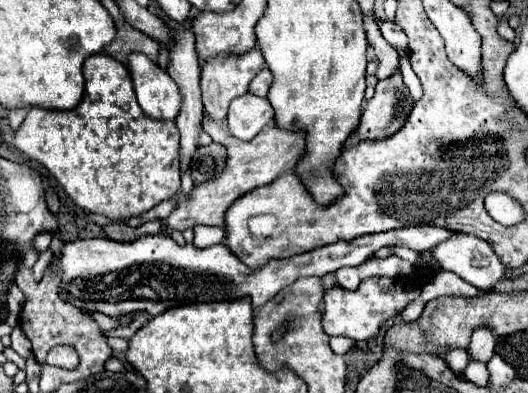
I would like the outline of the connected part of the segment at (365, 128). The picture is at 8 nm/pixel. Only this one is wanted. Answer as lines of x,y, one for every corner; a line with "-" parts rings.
397,69
391,77
377,83
375,95
363,109
355,135
359,139
385,139
403,127
411,107
413,101

